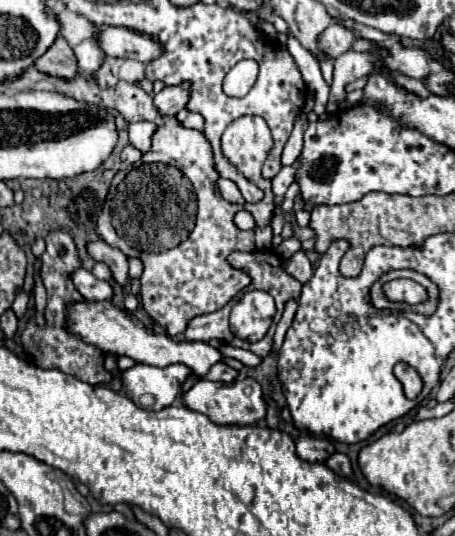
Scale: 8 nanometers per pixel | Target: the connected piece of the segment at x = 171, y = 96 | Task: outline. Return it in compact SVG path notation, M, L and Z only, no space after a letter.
M182 81L178 85L166 85L160 93L154 95L154 105L162 115L176 115L186 107L190 99L190 83Z

